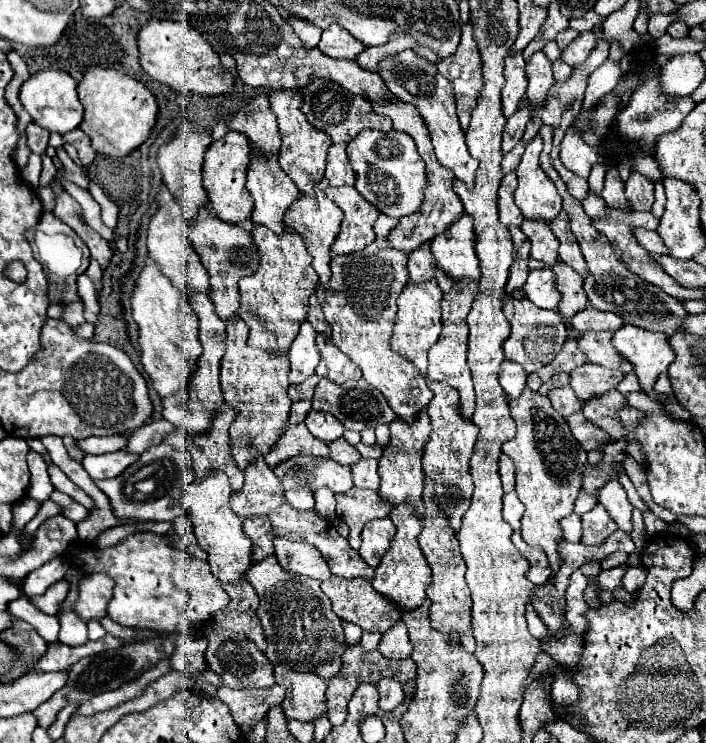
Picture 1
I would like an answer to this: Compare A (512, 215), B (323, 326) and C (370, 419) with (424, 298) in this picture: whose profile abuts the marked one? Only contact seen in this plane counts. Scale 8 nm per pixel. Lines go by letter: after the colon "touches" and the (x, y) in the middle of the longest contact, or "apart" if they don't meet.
A: apart
B: apart
C: apart

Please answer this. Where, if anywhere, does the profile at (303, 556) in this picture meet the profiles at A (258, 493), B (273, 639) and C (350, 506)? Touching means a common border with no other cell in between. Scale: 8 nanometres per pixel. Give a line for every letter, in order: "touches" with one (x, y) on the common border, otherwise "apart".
A: touches (311, 546)
B: touches (294, 572)
C: apart

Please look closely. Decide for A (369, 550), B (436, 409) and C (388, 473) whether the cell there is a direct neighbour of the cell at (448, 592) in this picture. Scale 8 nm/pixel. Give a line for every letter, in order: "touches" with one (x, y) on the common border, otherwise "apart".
A: apart
B: touches (438, 506)
C: touches (422, 498)

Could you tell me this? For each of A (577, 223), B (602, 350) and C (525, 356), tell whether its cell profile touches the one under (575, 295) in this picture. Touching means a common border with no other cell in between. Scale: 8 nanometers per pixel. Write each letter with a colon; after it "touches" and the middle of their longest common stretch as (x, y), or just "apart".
A: touches (584, 291)
B: apart
C: touches (562, 315)

